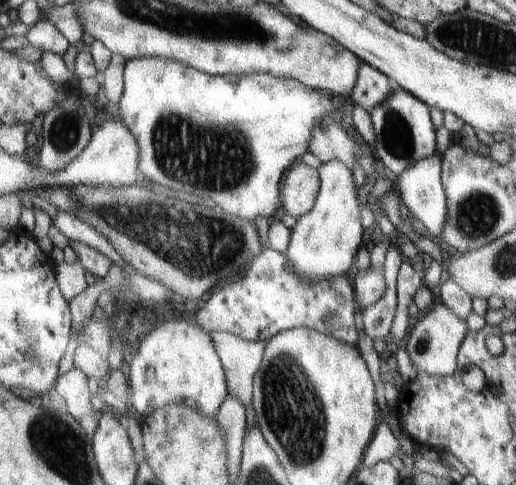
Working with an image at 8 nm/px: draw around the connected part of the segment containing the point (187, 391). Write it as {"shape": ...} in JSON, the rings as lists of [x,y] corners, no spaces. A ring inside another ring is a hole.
{"shape":[[[163,320],[145,337],[136,338],[138,351],[129,363],[131,402],[137,417],[173,404],[185,404],[205,417],[216,418],[229,388],[223,362],[209,332],[187,320]]]}

